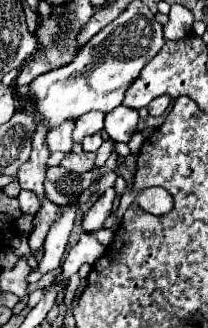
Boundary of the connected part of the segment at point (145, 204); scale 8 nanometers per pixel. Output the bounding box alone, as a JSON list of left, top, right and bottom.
[117,186,173,220]

